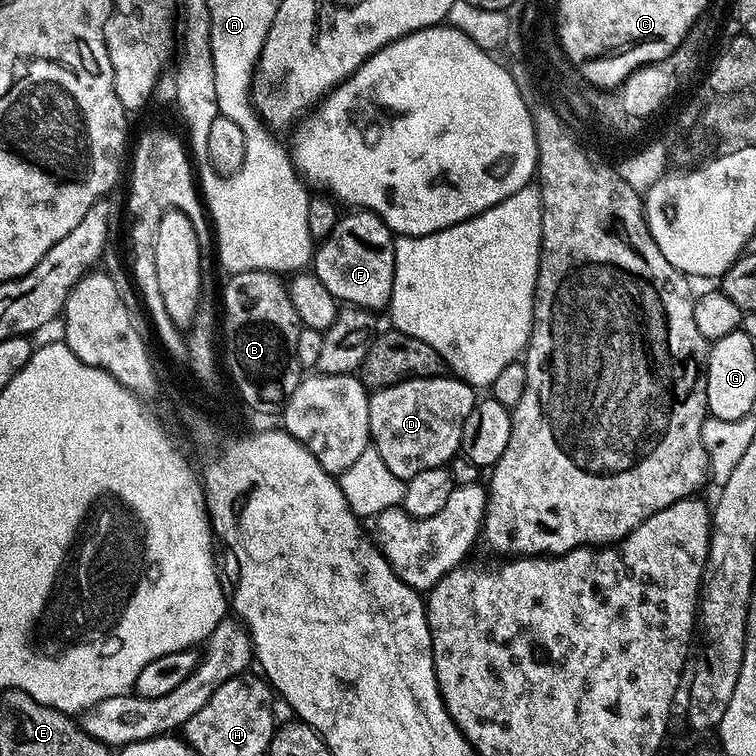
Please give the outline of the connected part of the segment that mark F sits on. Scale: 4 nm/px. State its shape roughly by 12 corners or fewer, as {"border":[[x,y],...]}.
{"border":[[370,211],[337,219],[311,271],[336,301],[387,309],[394,233]]}

